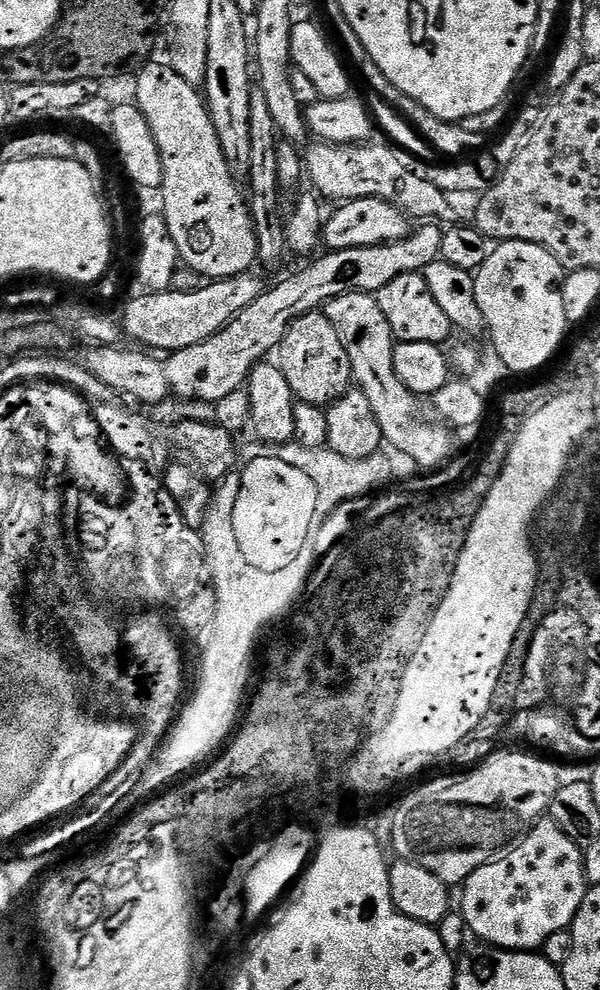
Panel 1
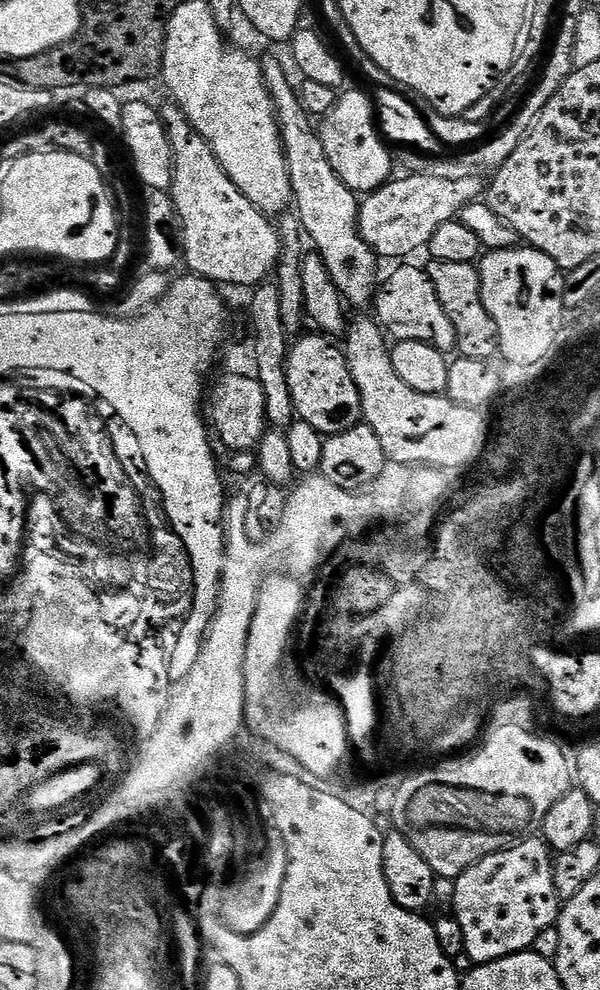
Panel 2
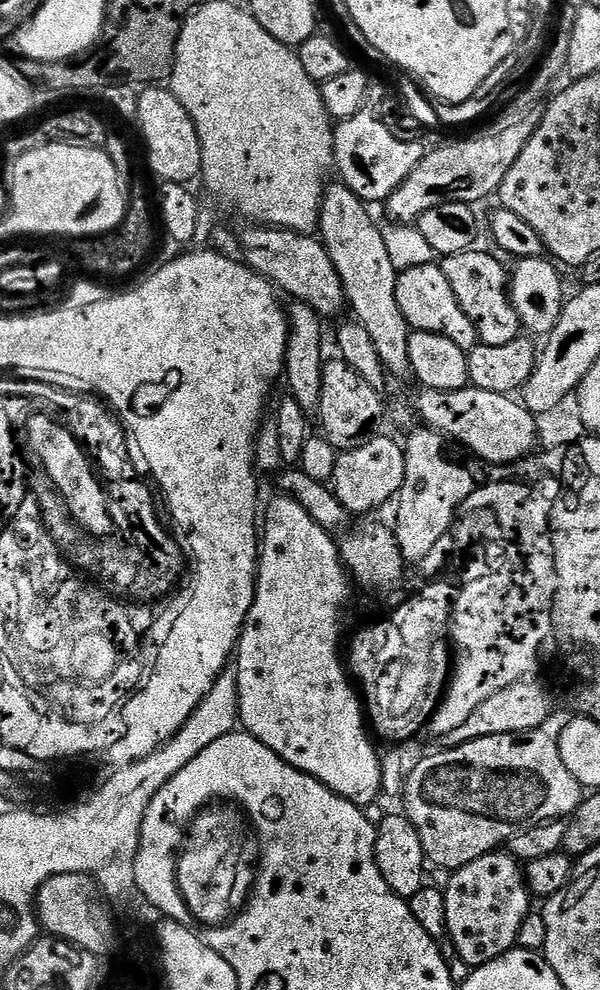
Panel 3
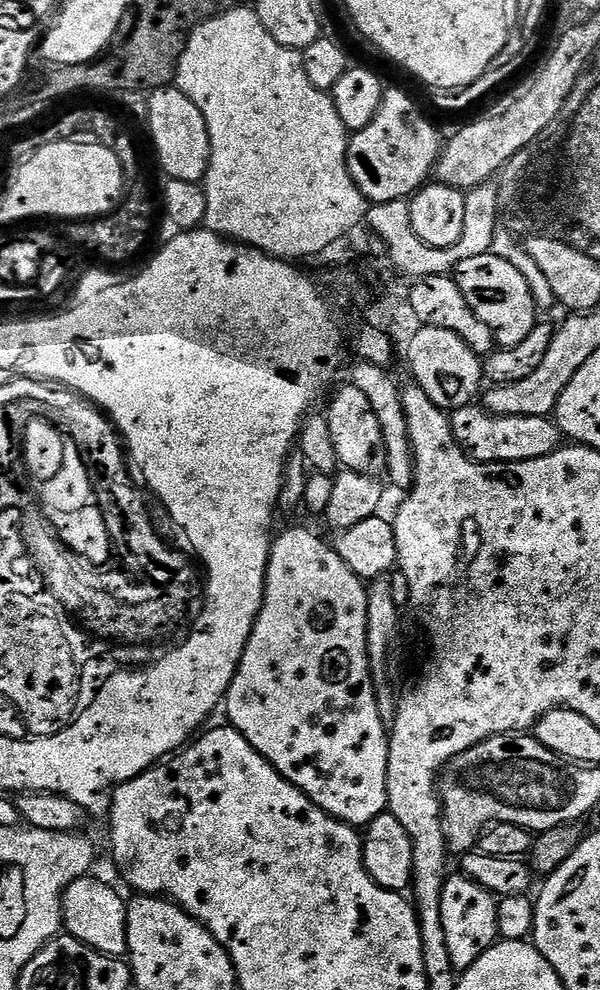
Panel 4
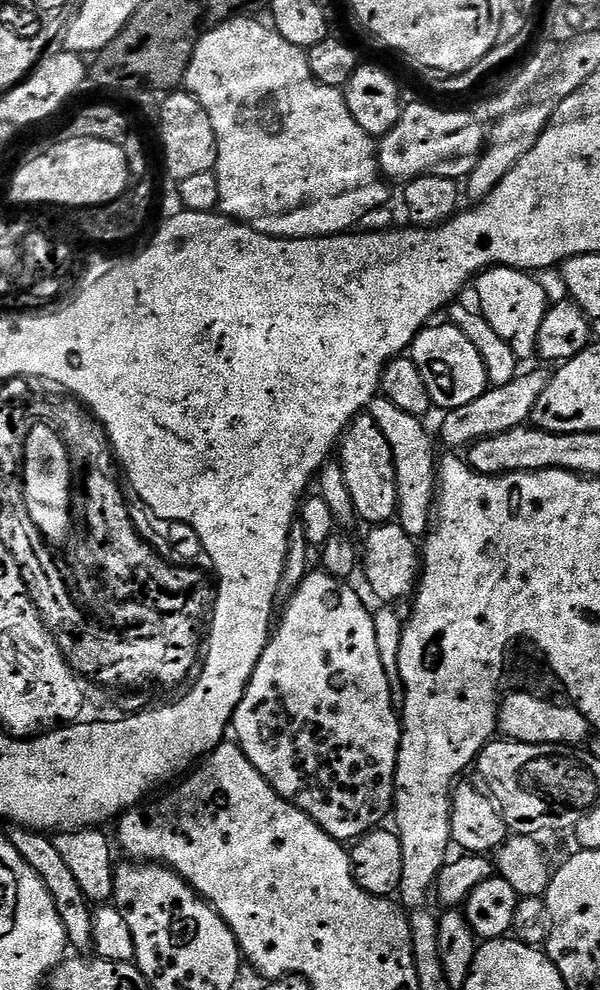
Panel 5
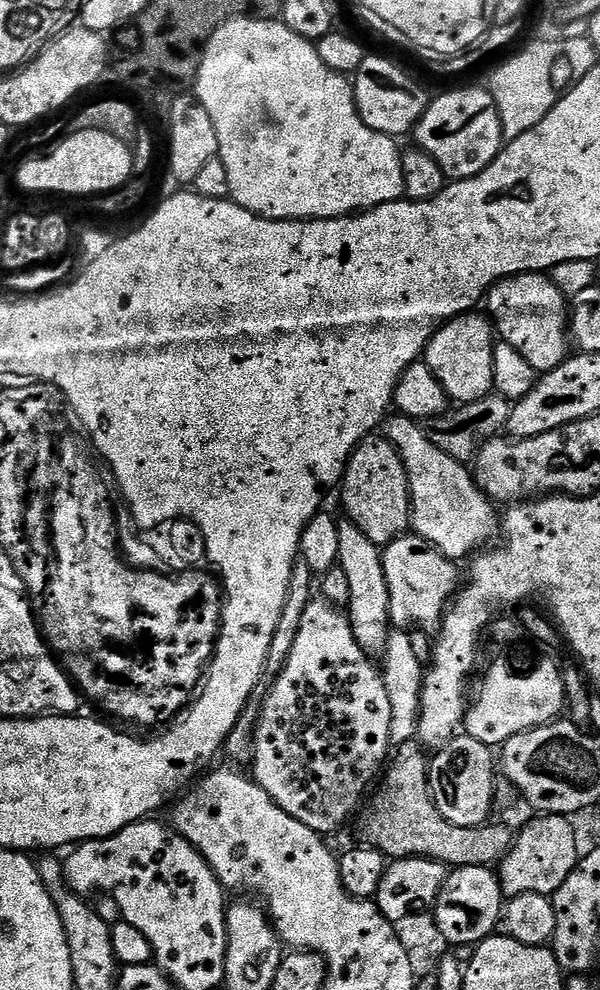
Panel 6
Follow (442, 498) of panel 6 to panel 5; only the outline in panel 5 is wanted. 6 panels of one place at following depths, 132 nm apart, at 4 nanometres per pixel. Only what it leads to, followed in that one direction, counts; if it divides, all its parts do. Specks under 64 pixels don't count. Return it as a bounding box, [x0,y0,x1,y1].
[366,394,438,538]

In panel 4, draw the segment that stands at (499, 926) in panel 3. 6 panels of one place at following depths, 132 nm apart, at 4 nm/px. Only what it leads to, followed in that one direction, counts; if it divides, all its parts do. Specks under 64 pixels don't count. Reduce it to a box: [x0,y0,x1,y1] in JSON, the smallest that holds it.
[442,874,500,974]

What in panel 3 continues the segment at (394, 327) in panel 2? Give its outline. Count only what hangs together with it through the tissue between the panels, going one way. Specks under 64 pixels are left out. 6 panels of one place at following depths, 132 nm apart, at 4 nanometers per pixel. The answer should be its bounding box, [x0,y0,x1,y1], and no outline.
[396,263,478,354]

